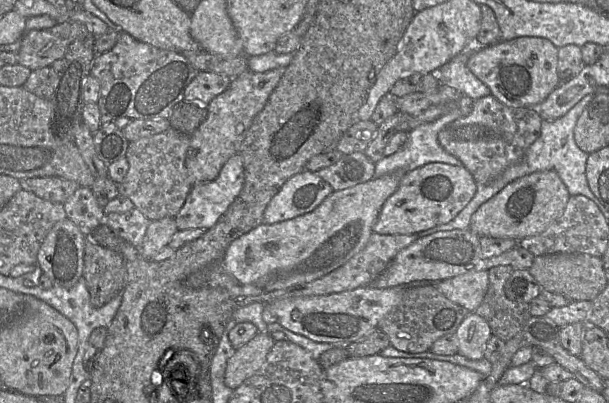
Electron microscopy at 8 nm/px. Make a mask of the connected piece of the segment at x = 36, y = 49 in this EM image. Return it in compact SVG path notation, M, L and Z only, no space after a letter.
M57 23L51 28L31 30L21 38L17 53L18 64L32 71L51 66L65 56L71 42L71 23Z

